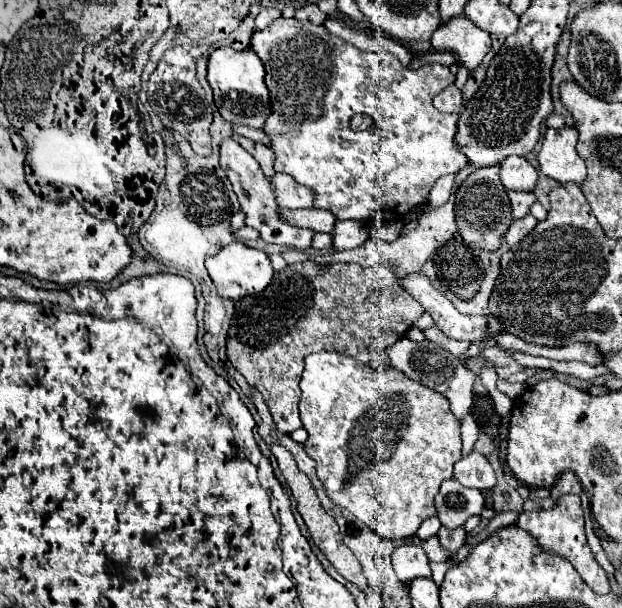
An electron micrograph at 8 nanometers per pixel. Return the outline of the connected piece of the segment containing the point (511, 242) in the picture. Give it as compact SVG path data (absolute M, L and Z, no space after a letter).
M528 214L528 216L520 218L520 220L514 220L514 222L510 224L508 232L506 232L506 242L508 242L508 246L510 246L510 248L518 246L518 244L530 234L530 230L534 230L536 224L538 224L538 220L536 220L532 214Z

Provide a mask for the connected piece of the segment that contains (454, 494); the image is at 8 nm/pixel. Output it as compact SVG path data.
M446 480L436 496L436 510L442 526L464 526L468 516L480 514L484 508L484 496L480 490L466 488L458 480Z

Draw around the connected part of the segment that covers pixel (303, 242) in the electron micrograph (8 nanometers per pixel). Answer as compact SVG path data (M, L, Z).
M228 138L220 144L220 166L226 170L226 174L232 182L232 188L238 196L238 202L240 202L244 214L246 214L246 224L256 228L264 242L284 244L284 246L300 248L300 250L306 250L306 248L312 246L314 230L294 226L280 216L280 206L278 206L276 194L272 190L272 180L266 174L262 174L260 164L234 138Z

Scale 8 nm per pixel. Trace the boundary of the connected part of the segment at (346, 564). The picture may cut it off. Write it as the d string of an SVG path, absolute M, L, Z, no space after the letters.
M272 444L270 448L272 448L272 452L274 452L276 460L278 460L278 466L280 466L280 470L282 470L282 476L286 478L288 486L292 488L294 498L298 500L298 512L300 512L300 516L304 518L304 522L306 522L306 526L308 526L308 530L310 530L310 536L312 536L314 544L324 552L324 556L330 560L330 564L332 564L348 582L354 582L362 592L366 592L366 590L368 590L368 582L366 582L366 578L364 578L364 574L362 574L362 566L360 566L360 562L354 558L354 554L344 546L344 542L342 542L342 538L340 538L340 532L338 532L336 520L322 510L314 486L310 484L310 480L306 478L306 474L298 470L296 460L292 458L292 454L290 454L286 448L282 448L282 446L278 446L278 444Z

